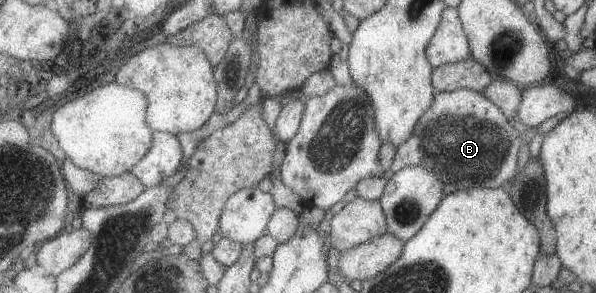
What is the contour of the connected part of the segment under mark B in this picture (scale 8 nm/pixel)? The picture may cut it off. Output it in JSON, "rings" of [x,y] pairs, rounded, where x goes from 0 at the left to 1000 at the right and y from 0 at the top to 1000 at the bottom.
{"rings":[[[782,300],[730,317],[725,358],[706,396],[700,430],[695,433],[691,464],[664,505],[656,580],[661,590],[685,567],[708,567],[730,590],[743,628],[762,628],[767,648],[794,638],[832,645],[847,635],[869,587],[871,505],[888,488],[894,464],[896,451],[891,437],[869,457],[861,440],[859,416],[852,413],[841,375],[807,317]]]}

